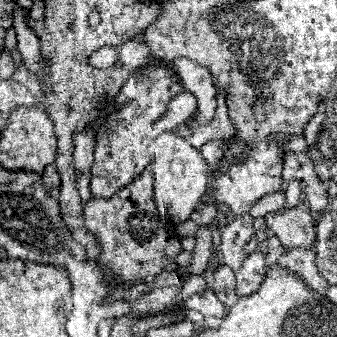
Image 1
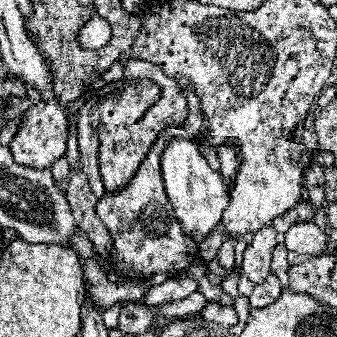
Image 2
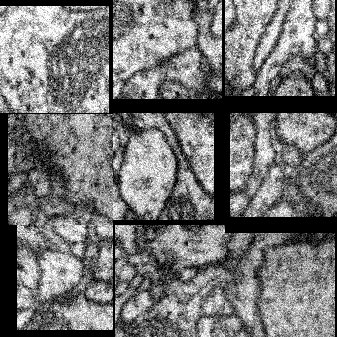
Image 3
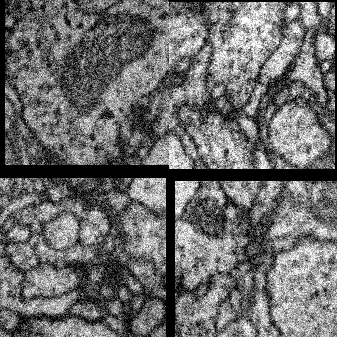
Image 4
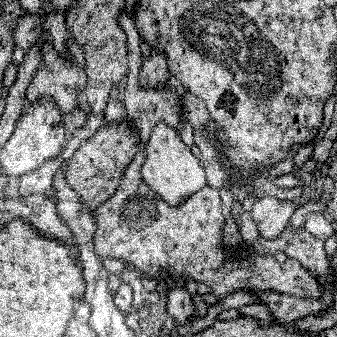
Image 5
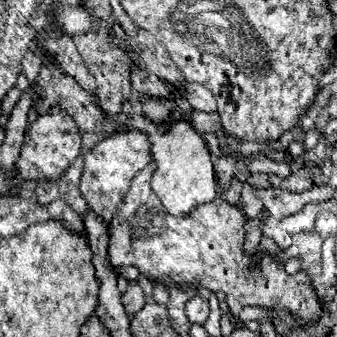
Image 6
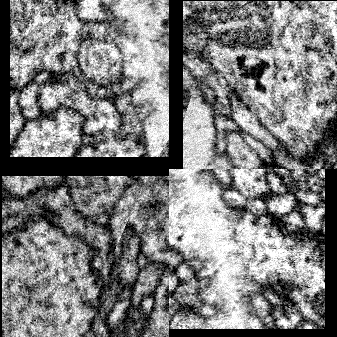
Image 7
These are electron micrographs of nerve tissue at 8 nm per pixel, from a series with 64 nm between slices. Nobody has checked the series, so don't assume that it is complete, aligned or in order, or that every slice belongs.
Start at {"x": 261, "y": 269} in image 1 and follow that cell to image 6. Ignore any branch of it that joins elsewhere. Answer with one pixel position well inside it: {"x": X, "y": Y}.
{"x": 268, "y": 328}

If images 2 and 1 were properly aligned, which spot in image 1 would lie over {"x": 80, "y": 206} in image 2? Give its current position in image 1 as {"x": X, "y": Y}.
{"x": 70, "y": 216}

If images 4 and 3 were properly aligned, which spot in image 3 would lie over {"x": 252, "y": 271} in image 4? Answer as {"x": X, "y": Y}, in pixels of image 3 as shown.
{"x": 236, "y": 265}

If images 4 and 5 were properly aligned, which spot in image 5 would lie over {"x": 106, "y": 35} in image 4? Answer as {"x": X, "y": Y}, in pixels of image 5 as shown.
{"x": 228, "y": 24}

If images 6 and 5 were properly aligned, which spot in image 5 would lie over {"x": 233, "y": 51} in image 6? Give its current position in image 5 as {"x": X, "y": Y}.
{"x": 235, "y": 57}

